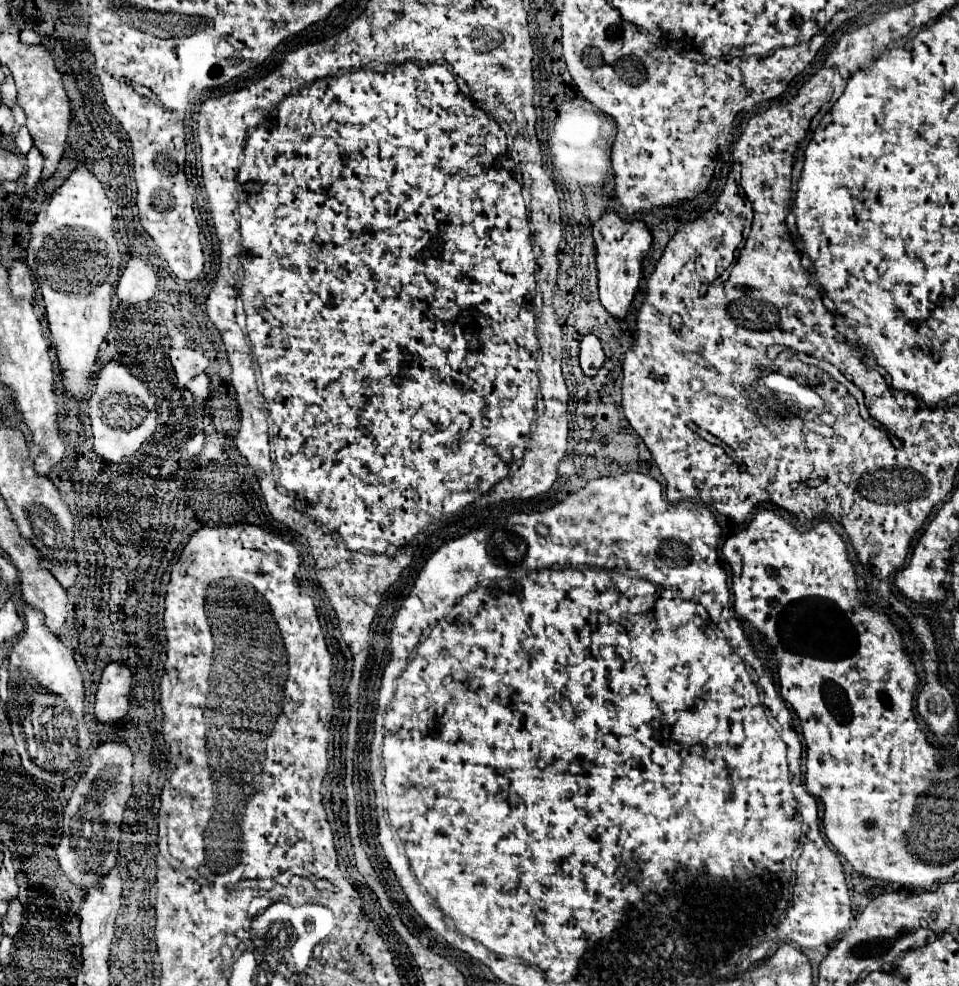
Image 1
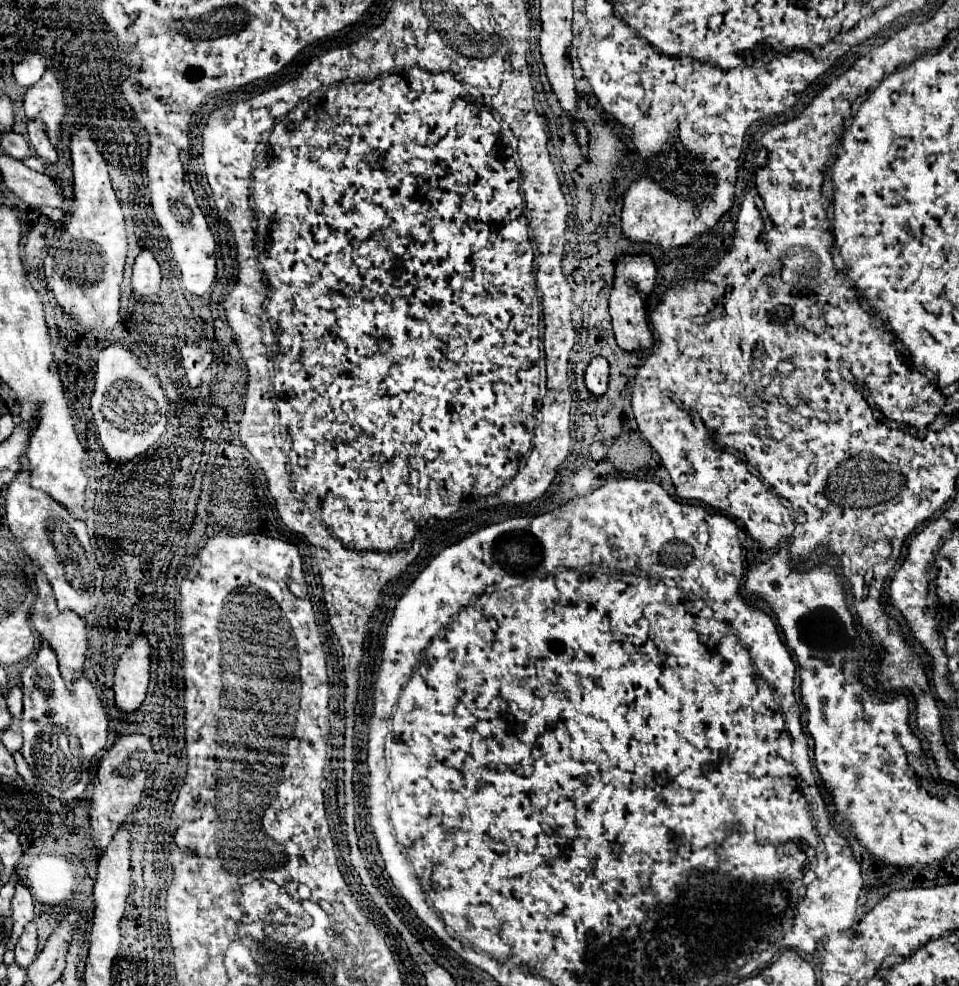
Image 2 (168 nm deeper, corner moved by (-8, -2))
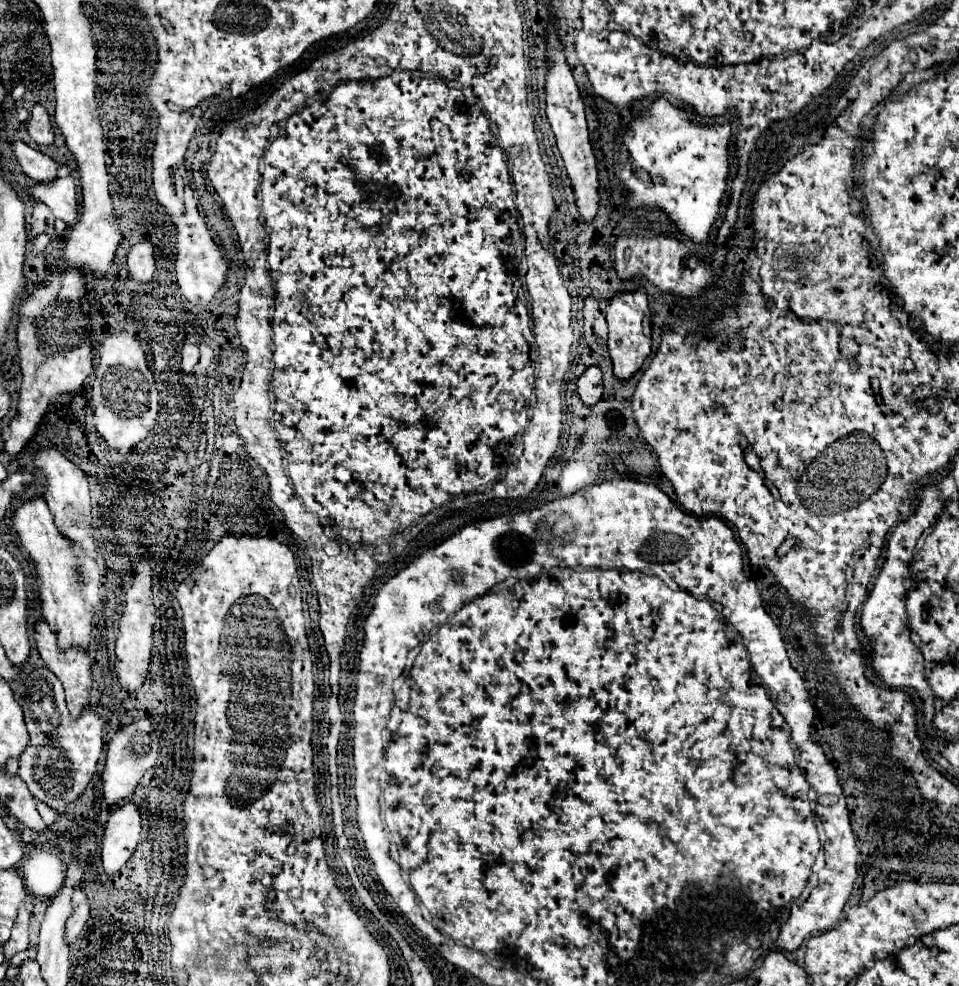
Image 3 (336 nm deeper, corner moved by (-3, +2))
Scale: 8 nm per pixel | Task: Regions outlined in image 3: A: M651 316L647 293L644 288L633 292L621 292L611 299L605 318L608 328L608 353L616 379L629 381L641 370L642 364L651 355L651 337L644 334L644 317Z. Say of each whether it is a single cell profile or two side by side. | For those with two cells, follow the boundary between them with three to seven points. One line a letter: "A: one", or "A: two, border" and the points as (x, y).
A: one

